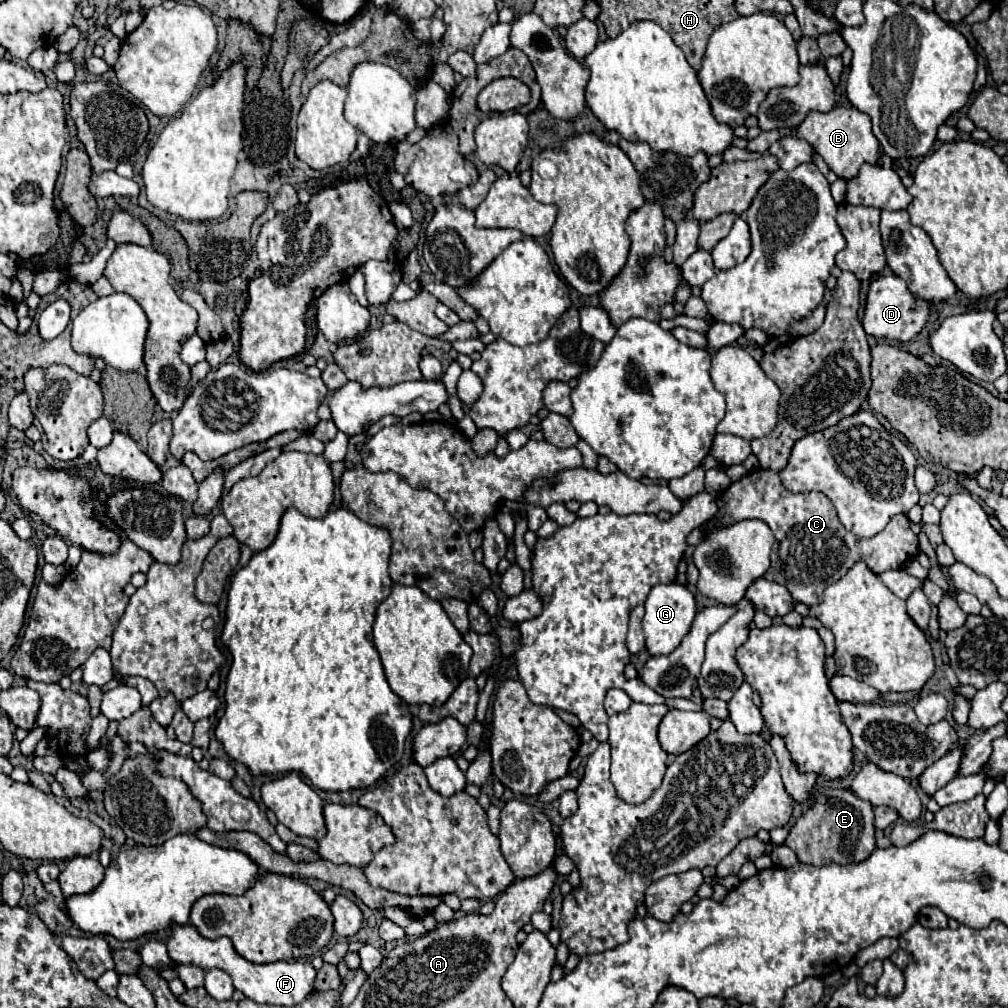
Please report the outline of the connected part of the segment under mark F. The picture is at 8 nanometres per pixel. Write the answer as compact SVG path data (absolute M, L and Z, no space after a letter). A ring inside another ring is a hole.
M191 924L187 926L173 926L171 936L167 940L167 950L173 962L181 964L195 964L201 966L203 970L211 968L221 968L225 970L233 986L243 992L247 998L259 1002L259 1004L271 1004L271 1006L297 1006L315 990L315 976L317 970L313 968L311 962L301 962L301 960L291 960L291 962L273 962L273 964L253 964L245 958L241 958L229 938L217 938L209 940L203 938Z

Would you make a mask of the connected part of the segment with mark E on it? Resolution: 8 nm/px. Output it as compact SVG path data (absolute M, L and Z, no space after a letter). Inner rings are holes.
M819 788L815 794L813 806L797 818L789 836L785 838L785 846L789 846L799 862L811 866L827 866L827 864L857 864L867 860L875 846L875 814L873 804L861 800L855 792L845 788Z

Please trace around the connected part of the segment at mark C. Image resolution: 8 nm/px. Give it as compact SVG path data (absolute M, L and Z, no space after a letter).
M755 470L745 474L739 482L733 482L717 500L717 522L719 526L735 524L741 520L759 518L775 534L771 568L765 578L783 584L795 602L813 606L821 600L821 594L827 584L837 582L847 570L857 562L865 560L869 570L881 574L885 570L903 568L911 558L919 554L917 536L909 528L909 518L897 514L891 518L887 528L873 538L857 538L849 530L845 532L843 524L837 518L837 512L831 500L821 492L793 494L781 484L781 478L773 470Z

